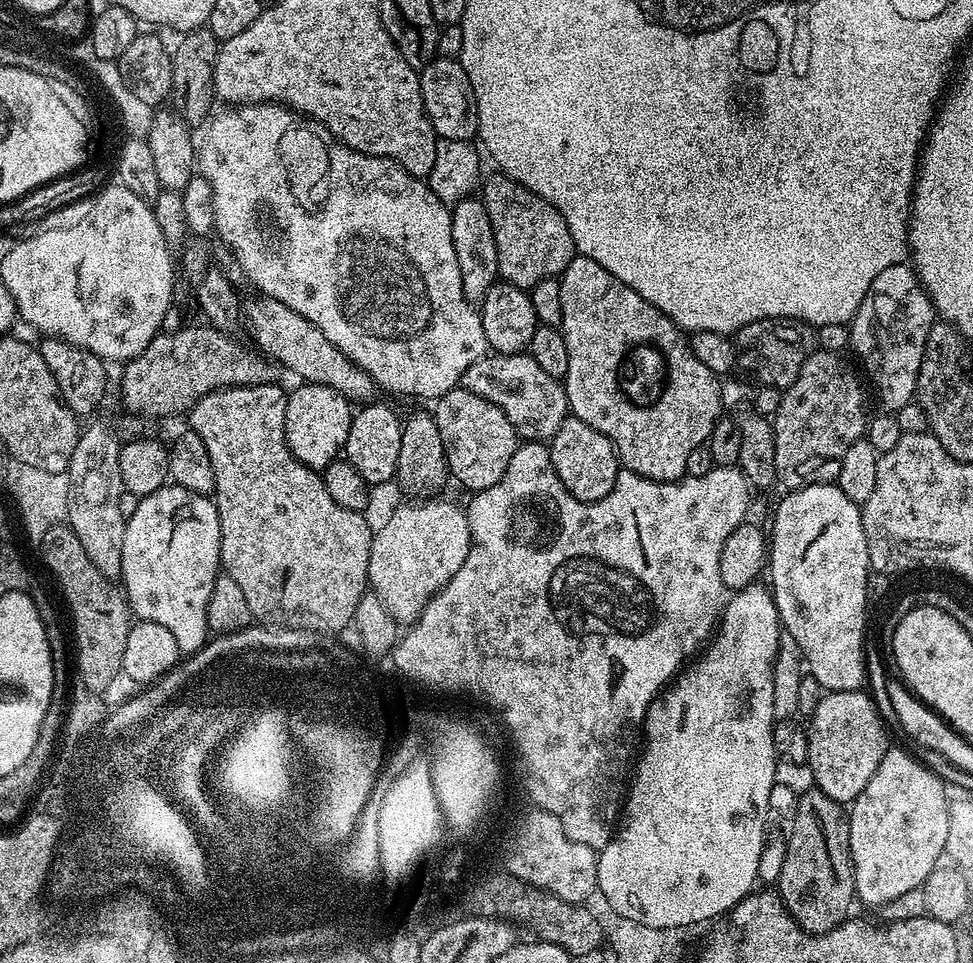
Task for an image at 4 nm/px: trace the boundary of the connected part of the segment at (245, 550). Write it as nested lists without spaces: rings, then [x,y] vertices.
[[[279,383],[263,384],[262,386],[250,386],[249,388],[223,388],[217,392],[206,394],[197,402],[192,411],[187,413],[186,420],[189,420],[191,431],[206,442],[206,450],[210,450],[210,462],[214,462],[216,471],[216,491],[214,493],[214,503],[216,513],[220,519],[220,563],[223,571],[238,586],[242,586],[242,595],[246,597],[246,602],[250,602],[250,610],[253,617],[260,618],[260,615],[270,615],[277,612],[280,616],[289,616],[289,621],[299,622],[301,625],[316,628],[335,628],[341,630],[352,620],[359,600],[365,595],[369,587],[368,567],[370,566],[370,546],[372,545],[373,529],[368,529],[368,524],[364,512],[346,510],[330,498],[330,490],[326,490],[326,482],[323,475],[315,468],[308,468],[288,449],[288,439],[284,433],[286,426],[286,406],[288,405],[288,392],[280,389]]]

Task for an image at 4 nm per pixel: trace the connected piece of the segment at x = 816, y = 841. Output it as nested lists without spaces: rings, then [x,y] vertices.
[[[819,790],[799,793],[788,849],[780,864],[780,877],[774,884],[784,908],[802,930],[821,936],[845,923],[852,900],[857,899],[854,866],[850,854],[850,826],[845,805],[834,802]]]

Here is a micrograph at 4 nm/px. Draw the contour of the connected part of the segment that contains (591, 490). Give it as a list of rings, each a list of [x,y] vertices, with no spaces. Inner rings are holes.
[[[569,415],[568,419],[562,422],[562,426],[558,426],[548,444],[548,453],[562,486],[566,486],[571,496],[584,500],[587,504],[606,498],[610,494],[622,467],[616,447],[612,445],[610,438],[594,430],[594,426],[586,426],[586,422],[574,415]]]

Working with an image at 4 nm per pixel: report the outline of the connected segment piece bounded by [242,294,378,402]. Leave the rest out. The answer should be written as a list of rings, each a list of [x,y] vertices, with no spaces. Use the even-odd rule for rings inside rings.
[[[263,294],[253,295],[253,300],[243,305],[242,320],[248,324],[248,332],[252,335],[251,343],[269,360],[275,362],[281,369],[289,368],[301,381],[310,384],[330,386],[330,390],[338,390],[350,402],[368,402],[377,395],[378,389],[368,374],[360,369],[354,361],[346,358],[314,322],[302,318],[298,310],[290,310],[282,302]]]

